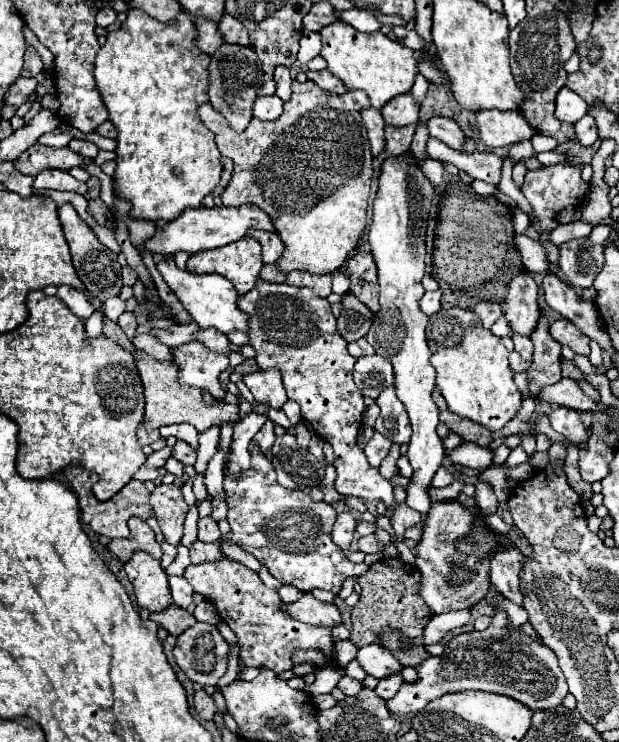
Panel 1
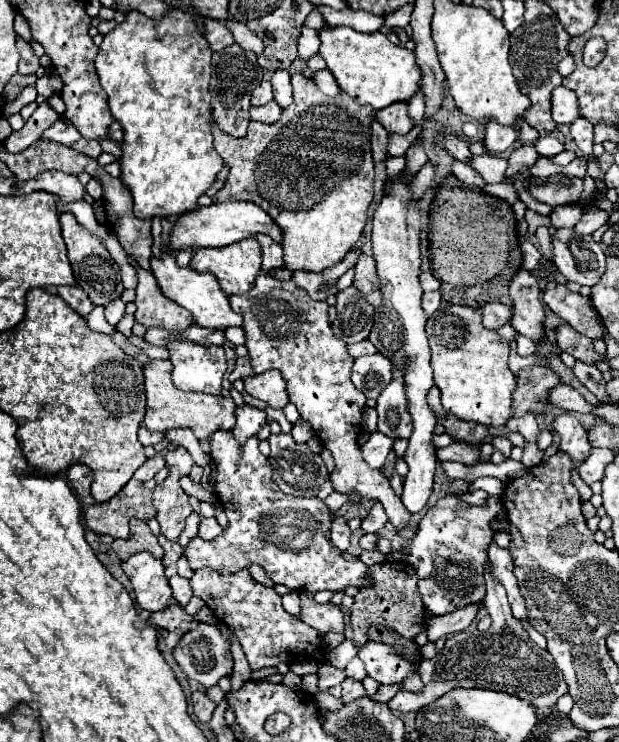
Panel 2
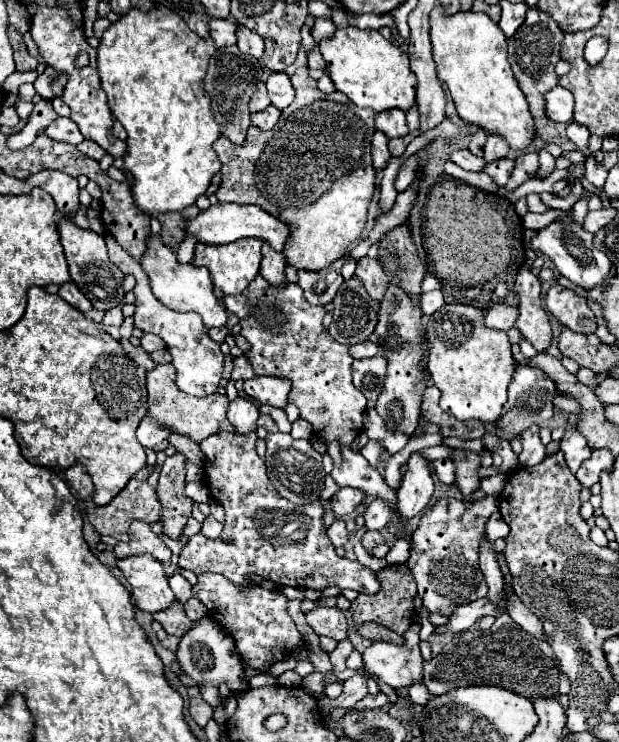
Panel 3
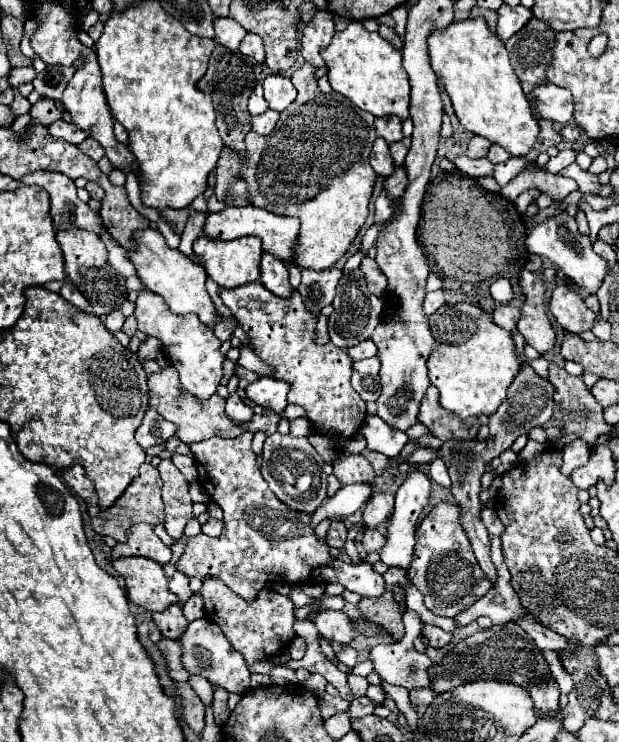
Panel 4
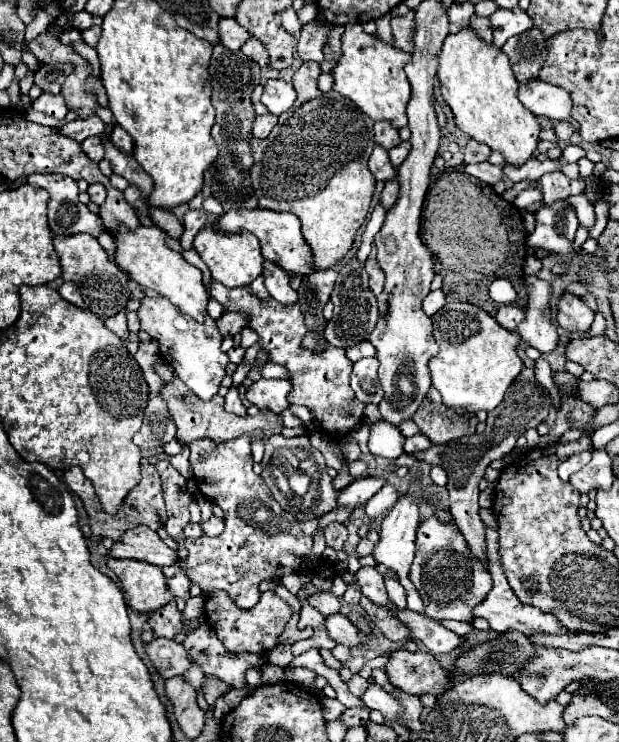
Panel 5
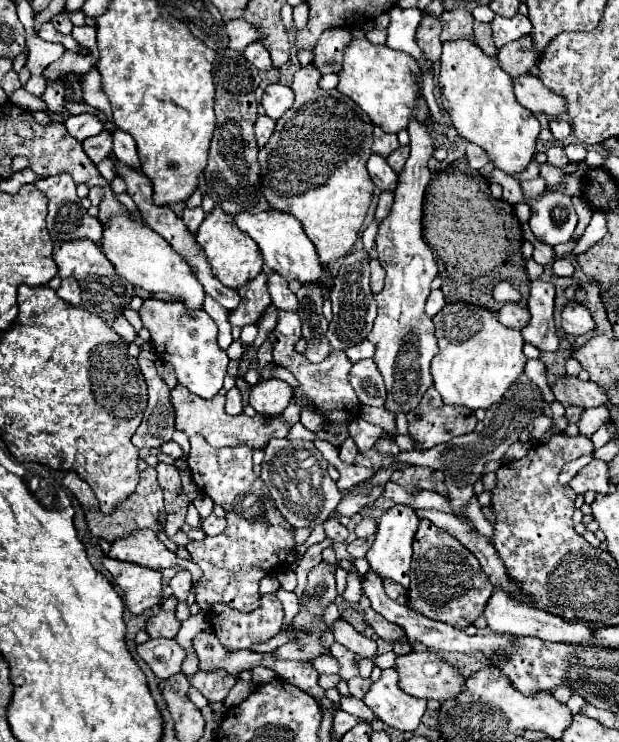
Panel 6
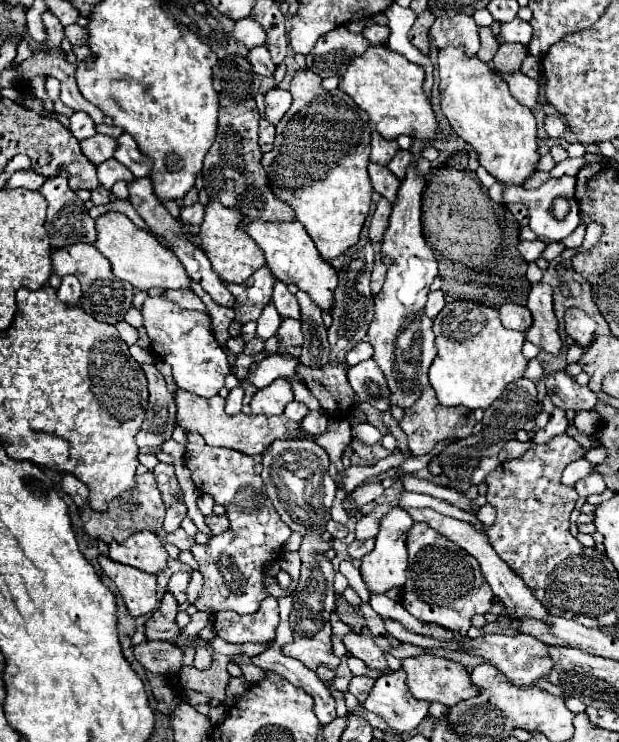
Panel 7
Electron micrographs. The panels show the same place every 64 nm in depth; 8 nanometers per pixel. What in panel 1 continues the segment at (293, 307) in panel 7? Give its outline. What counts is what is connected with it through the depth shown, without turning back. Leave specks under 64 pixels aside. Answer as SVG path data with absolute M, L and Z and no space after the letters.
M252 228L248 232L248 236L256 238L262 244L262 256L264 256L264 264L274 264L284 250L284 244L278 236L278 232L266 232L266 230L256 230Z

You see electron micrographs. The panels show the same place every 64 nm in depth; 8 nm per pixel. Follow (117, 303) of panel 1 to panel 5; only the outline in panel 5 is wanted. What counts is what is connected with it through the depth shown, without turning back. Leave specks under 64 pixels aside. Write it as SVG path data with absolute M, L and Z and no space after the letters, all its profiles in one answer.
M118 312L116 316L106 318L106 326L108 326L108 330L112 330L116 336L124 338L124 336L128 334L128 328L126 328L126 312Z

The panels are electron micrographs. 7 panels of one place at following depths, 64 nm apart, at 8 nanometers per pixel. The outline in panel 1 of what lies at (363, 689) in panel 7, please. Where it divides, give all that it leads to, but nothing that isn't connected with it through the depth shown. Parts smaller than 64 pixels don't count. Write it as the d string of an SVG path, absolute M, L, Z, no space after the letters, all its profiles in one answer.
M344 676L344 678L338 682L336 688L340 688L346 696L356 696L356 694L362 690L362 682L358 682L358 680L350 678L350 676Z

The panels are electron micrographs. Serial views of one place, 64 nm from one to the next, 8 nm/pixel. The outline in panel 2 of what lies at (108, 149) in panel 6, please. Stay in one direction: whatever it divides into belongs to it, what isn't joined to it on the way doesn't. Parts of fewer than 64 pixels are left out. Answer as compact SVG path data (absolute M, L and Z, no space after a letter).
M80 138L76 144L72 144L72 148L74 148L76 152L86 154L86 156L92 156L92 158L98 158L98 156L102 154L100 144L98 144L96 140L84 140L84 138Z

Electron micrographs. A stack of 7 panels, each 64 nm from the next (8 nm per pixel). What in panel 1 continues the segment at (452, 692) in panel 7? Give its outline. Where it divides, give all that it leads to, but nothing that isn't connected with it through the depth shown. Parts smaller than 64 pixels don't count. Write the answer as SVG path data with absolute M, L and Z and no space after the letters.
M368 644L368 646L362 646L358 650L358 656L356 660L360 662L360 666L364 668L366 674L370 676L376 676L376 678L386 678L390 676L392 672L400 672L404 666L392 656L392 652L384 646L378 646L378 644Z

